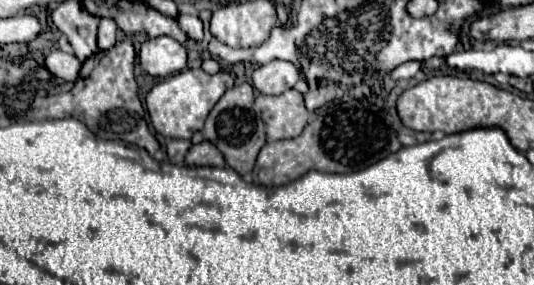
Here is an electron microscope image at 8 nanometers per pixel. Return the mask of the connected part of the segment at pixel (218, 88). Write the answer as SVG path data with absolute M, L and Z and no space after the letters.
M201 68L183 70L179 74L173 74L161 82L157 82L145 98L151 124L165 138L187 138L189 140L193 136L193 132L203 130L205 118L211 112L211 108L233 86L235 86L235 80L233 80L231 72L225 72L225 70L221 70L213 76L203 72Z

